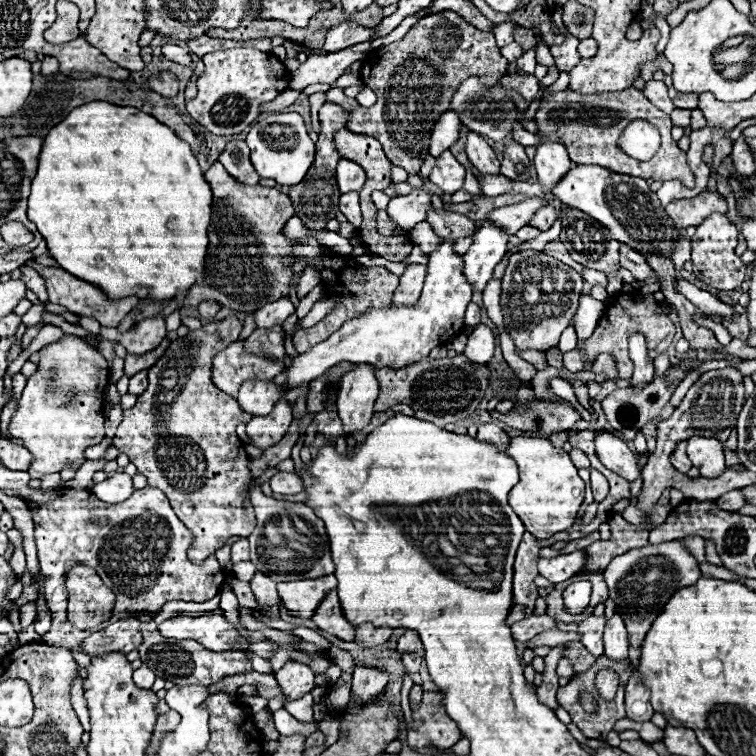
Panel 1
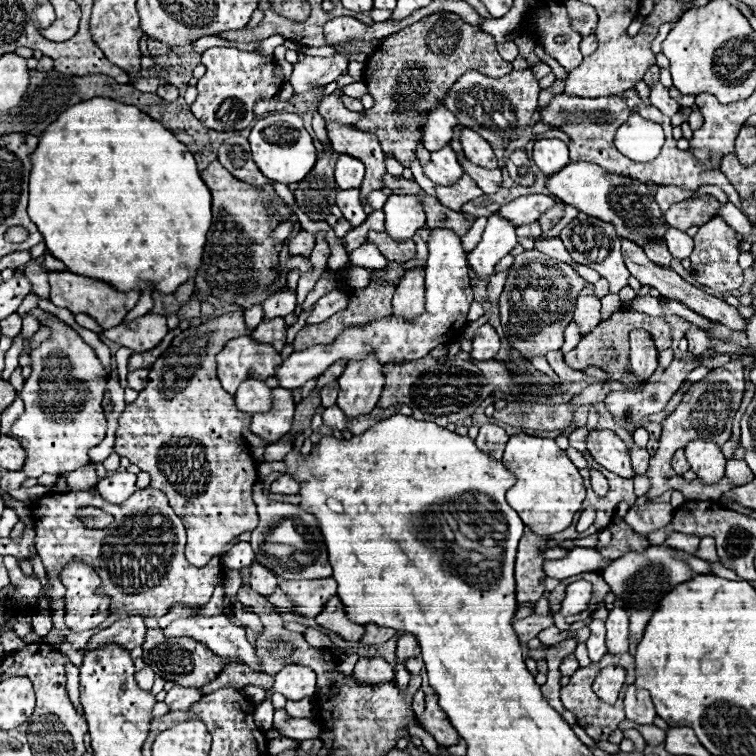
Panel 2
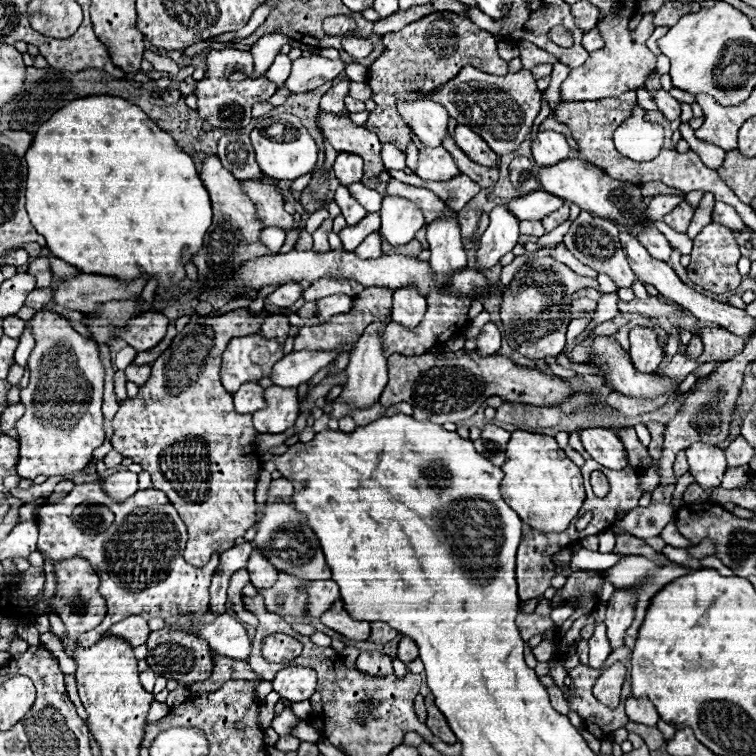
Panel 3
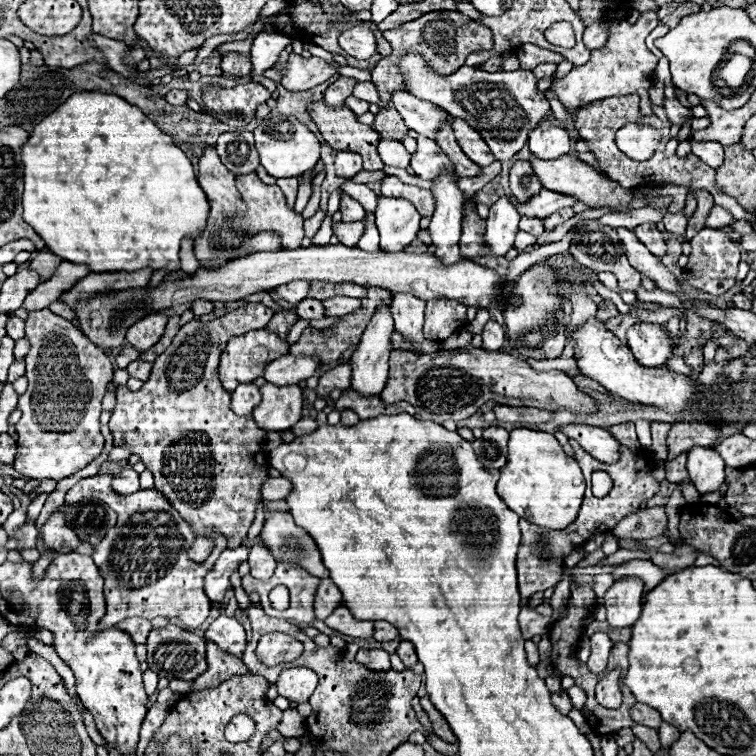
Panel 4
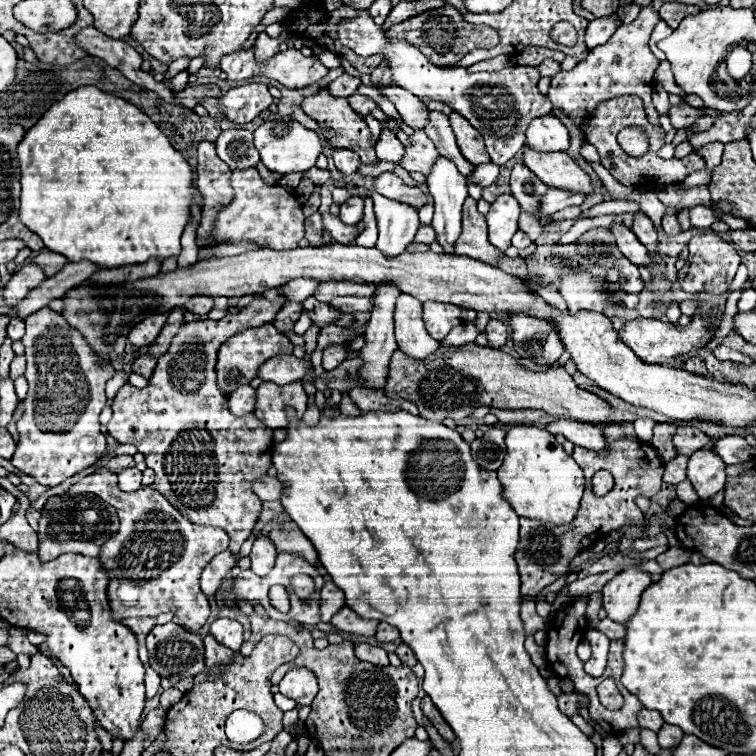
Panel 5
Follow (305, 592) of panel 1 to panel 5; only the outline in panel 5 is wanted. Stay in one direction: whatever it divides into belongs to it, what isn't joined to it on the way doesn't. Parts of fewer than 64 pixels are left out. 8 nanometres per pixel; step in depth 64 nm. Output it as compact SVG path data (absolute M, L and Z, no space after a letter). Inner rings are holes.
M326 582L322 592L320 592L320 616L322 616L322 622L330 624L332 614L336 614L344 606L346 606L346 598L344 598L342 590L338 590L332 582Z

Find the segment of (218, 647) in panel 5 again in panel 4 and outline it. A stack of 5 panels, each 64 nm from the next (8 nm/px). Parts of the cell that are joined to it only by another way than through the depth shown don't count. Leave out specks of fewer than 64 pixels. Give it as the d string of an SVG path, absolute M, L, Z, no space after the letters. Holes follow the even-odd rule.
M210 640L206 642L206 658L208 658L208 670L194 680L192 690L214 688L220 682L224 682L228 676L248 674L248 668L240 658L224 654L224 650L218 650L218 646L214 646L214 642Z

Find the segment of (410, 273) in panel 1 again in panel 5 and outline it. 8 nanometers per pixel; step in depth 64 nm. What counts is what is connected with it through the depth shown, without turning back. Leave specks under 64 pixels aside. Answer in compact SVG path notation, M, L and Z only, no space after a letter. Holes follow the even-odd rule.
M402 294L396 302L394 320L396 320L396 342L400 352L414 358L416 362L422 362L438 350L440 342L426 334L422 322L422 302L418 298Z

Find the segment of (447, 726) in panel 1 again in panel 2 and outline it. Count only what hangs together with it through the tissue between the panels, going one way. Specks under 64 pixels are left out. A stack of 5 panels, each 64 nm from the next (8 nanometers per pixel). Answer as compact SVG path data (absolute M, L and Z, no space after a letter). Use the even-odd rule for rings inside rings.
M428 694L428 696L426 696L426 710L424 710L424 714L418 718L418 724L420 724L426 732L430 732L440 746L454 746L454 744L458 744L458 740L460 740L458 734L456 734L456 730L452 728L450 720L446 718L446 714L440 710L436 694Z

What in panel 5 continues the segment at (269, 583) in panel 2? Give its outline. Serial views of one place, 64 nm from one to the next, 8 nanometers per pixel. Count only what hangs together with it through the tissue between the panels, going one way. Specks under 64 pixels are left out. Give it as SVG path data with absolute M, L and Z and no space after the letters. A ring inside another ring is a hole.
M260 534L254 540L250 560L252 560L252 570L258 576L266 576L272 570L274 560L276 560L276 546L274 546L274 542L270 542L270 538L266 534Z

